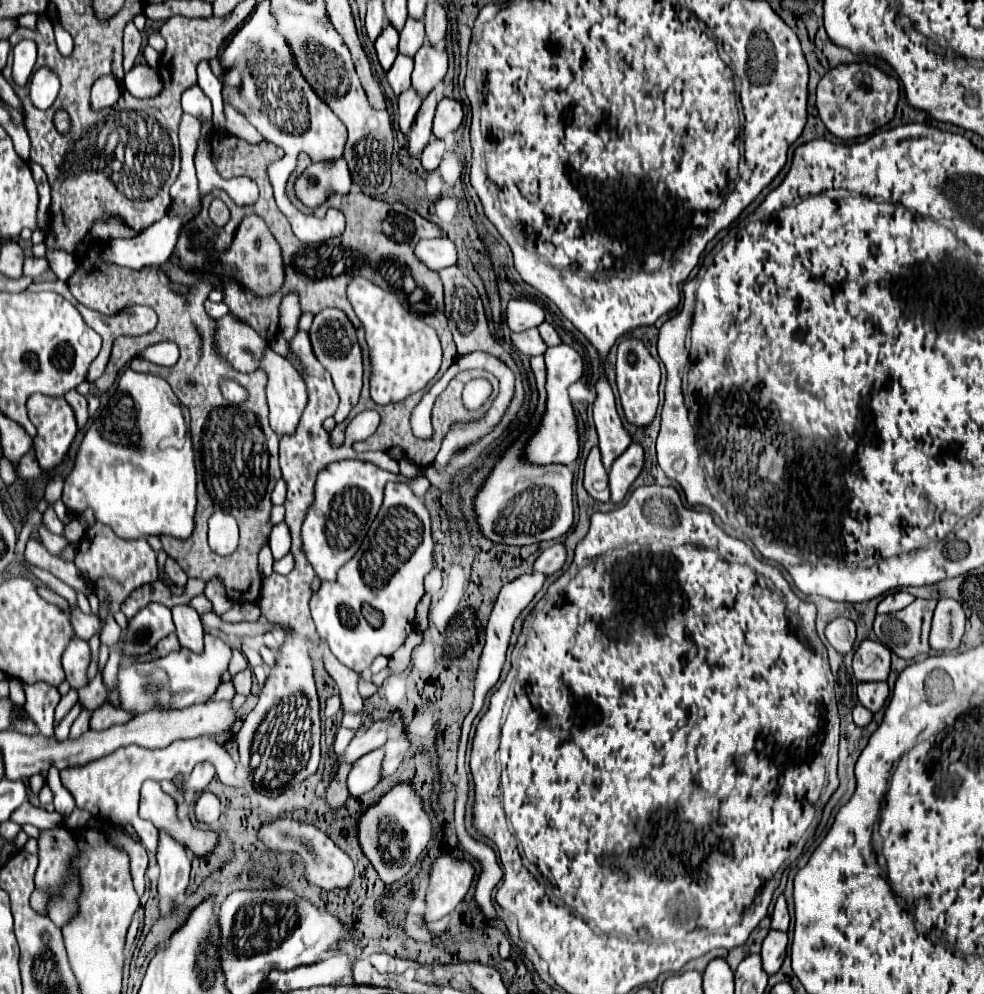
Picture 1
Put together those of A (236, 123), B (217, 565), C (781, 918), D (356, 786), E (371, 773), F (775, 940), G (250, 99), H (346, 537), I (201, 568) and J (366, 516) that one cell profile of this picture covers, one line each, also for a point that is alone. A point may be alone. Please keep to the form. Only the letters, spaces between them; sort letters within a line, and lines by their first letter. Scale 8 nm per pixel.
A
B I
C
D E
F
G
H J

